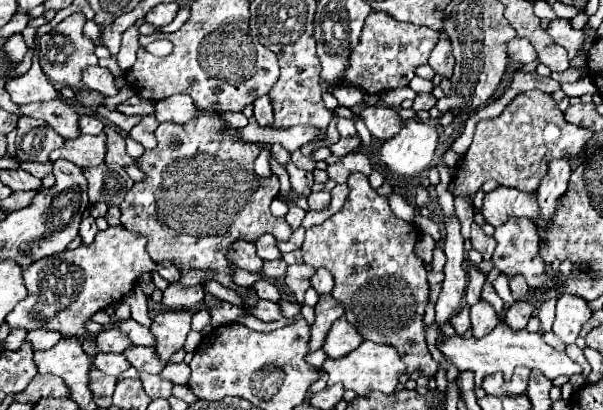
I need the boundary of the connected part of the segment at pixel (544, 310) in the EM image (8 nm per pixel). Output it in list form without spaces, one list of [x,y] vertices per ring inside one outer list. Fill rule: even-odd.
[[[550,297],[550,299],[542,301],[540,307],[538,307],[538,317],[540,317],[540,321],[542,321],[542,331],[544,331],[544,333],[548,333],[548,331],[552,329],[552,323],[554,323],[554,305],[556,305],[556,301],[558,301],[558,297]]]

